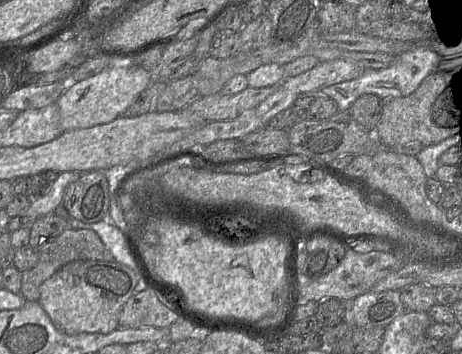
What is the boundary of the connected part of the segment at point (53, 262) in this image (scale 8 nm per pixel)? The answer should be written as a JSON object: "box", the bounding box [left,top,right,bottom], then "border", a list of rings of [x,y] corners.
{"box":[20,229,114,301],"border":[[[66,229],[54,241],[49,242],[40,250],[37,264],[22,273],[22,285],[20,295],[26,301],[38,301],[40,296],[40,286],[44,281],[54,275],[64,265],[77,260],[103,260],[114,261],[110,250],[105,246],[99,235],[88,229]]]}

